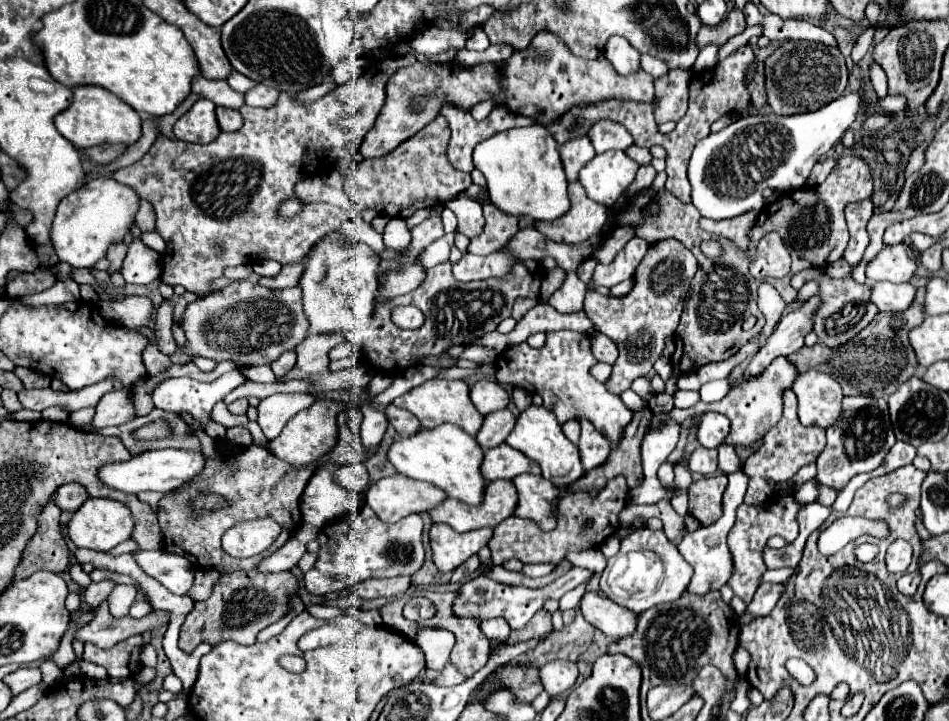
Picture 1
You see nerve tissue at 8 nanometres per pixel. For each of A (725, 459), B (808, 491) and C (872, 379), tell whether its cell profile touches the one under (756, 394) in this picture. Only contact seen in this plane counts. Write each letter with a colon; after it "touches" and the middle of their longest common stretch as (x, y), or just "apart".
A: touches (729, 444)
B: apart
C: touches (792, 364)

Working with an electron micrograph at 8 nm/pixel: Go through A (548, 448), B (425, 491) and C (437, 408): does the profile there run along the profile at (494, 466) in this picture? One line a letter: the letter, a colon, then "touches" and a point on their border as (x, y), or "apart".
A: touches (525, 455)
B: apart
C: apart

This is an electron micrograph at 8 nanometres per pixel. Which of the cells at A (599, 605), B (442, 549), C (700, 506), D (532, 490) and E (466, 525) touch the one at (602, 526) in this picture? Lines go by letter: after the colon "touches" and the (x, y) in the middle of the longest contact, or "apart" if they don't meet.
A: apart
B: touches (491, 537)
C: apart
D: touches (538, 525)
E: touches (502, 521)

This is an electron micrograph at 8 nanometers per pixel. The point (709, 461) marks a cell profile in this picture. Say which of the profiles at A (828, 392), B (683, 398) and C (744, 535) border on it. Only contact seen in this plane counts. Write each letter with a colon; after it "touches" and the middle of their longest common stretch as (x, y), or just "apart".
A: apart
B: apart
C: apart

